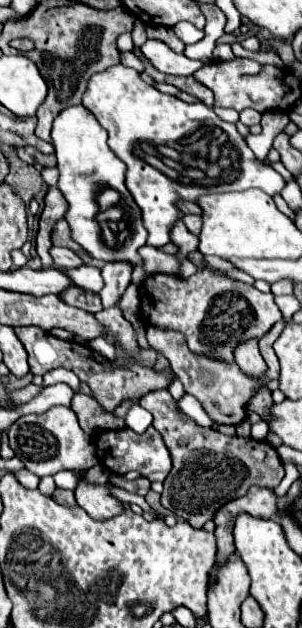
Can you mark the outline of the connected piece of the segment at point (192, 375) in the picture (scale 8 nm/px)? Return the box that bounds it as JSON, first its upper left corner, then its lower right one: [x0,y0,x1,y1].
[147,322,285,424]

